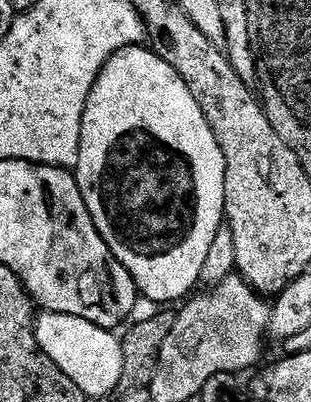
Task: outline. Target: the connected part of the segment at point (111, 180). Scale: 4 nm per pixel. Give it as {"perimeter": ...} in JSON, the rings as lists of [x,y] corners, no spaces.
{"perimeter":[[[130,45],[127,49],[118,49],[109,59],[109,63],[105,63],[87,100],[81,123],[79,162],[75,164],[73,172],[81,195],[85,199],[85,207],[89,207],[89,215],[97,231],[105,239],[115,258],[127,268],[129,275],[135,280],[136,290],[142,296],[158,303],[179,300],[182,302],[196,288],[194,285],[200,284],[201,267],[205,267],[205,255],[209,255],[209,247],[213,247],[217,231],[225,225],[225,155],[197,99],[193,99],[181,75],[177,75],[175,68],[165,59],[161,59],[158,53],[143,45]]]}

